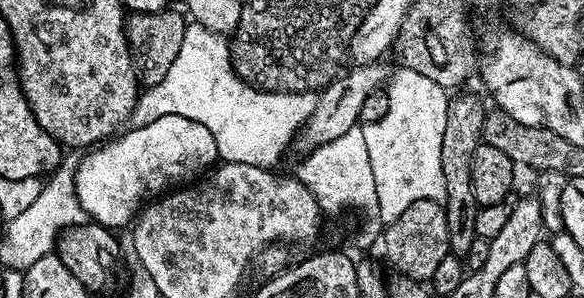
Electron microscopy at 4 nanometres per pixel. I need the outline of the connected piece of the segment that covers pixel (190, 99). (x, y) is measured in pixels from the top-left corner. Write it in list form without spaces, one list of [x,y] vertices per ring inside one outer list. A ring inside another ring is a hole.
[[[188,25],[177,61],[169,65],[169,73],[157,85],[140,94],[129,123],[131,127],[144,127],[157,121],[157,117],[189,117],[189,121],[197,121],[213,133],[223,163],[271,169],[302,131],[313,109],[317,109],[318,100],[318,94],[313,91],[265,91],[252,85],[233,66],[233,47],[224,36],[198,25]]]

